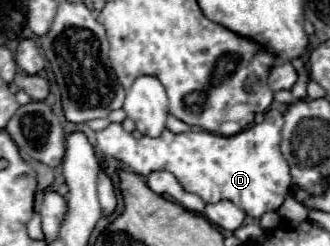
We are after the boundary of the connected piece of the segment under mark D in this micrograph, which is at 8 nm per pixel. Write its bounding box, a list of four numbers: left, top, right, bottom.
[96,108,292,218]

